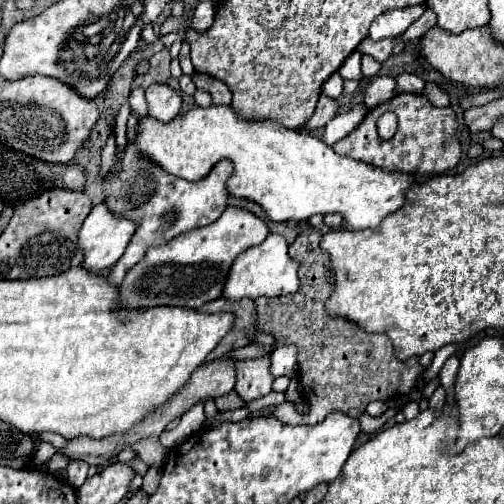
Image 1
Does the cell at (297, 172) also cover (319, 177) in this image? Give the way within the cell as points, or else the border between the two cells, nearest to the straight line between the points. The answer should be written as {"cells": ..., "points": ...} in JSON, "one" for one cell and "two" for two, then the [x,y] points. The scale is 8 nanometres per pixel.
{"cells":"one","points":[[308,171]]}

